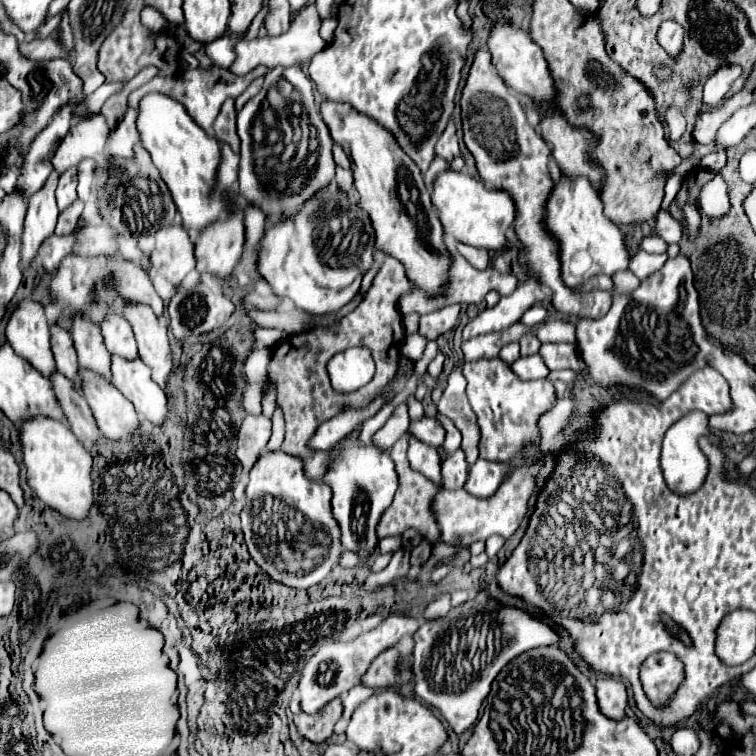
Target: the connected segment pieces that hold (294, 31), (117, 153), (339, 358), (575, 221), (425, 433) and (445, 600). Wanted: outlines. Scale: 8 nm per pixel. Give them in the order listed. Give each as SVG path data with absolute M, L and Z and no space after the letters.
M308 5L304 7L292 21L290 29L284 33L284 35L278 35L278 37L262 37L262 39L254 39L254 41L246 41L246 39L240 39L236 45L234 45L234 53L236 53L236 59L234 63L228 67L234 75L246 75L250 73L256 65L266 65L266 67L276 67L276 65L284 65L284 67L290 67L290 65L302 65L304 61L312 59L318 51L322 51L326 47L326 41L318 35L318 29L320 29L320 17L316 13L316 7L314 5Z
M128 109L126 117L120 121L116 131L112 133L112 139L106 147L106 153L110 157L132 157L132 147L140 141L136 131L136 109Z
M354 347L334 355L328 363L328 375L334 391L356 391L374 375L374 361L370 351L366 347Z
M560 173L560 177L554 179L554 187L546 203L544 227L550 229L550 235L558 241L562 281L568 287L576 287L592 275L614 275L616 271L628 267L630 255L624 247L622 231L608 217L604 217L598 191L586 177L566 179L566 175Z
M422 417L416 423L410 423L408 431L412 433L412 437L416 437L418 441L430 445L430 447L442 447L444 441L444 427L438 419L432 417Z
M438 595L434 601L430 601L424 609L424 617L426 619L436 619L436 617L444 617L450 609L450 595Z

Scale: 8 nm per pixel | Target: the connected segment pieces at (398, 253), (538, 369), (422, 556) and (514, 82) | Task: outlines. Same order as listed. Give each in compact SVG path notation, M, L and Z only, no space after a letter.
M322 99L320 115L330 129L334 143L348 149L354 171L354 187L360 193L360 207L372 221L376 245L386 255L392 255L406 267L406 275L420 289L436 295L446 285L448 249L442 239L442 225L432 205L430 193L424 187L422 173L414 161L400 149L396 139L378 127L374 119L354 111L350 103L334 103Z
M538 353L520 357L520 359L516 359L510 367L512 367L512 371L514 371L520 379L546 379L548 373L550 373Z
M422 539L422 543L418 547L414 547L412 551L412 571L418 571L422 567L422 563L426 563L432 555L432 545L428 543L428 539Z
M498 23L498 27L490 27L488 37L488 51L492 55L492 63L498 69L500 77L512 85L514 91L520 95L532 97L536 101L546 101L554 95L554 85L550 79L548 65L542 57L542 49L534 43L528 31L518 31L516 27L510 27L510 23Z

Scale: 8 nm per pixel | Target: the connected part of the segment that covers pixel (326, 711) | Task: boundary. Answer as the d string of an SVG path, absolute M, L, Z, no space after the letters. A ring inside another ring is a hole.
M332 699L330 703L326 703L326 707L322 707L318 713L314 715L294 715L294 725L298 729L298 733L302 737L306 737L308 741L314 743L322 743L332 735L332 729L336 725L336 721L342 715L342 699Z

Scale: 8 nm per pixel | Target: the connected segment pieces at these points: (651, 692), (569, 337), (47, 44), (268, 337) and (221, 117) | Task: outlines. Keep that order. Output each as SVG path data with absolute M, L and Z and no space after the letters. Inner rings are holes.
M654 653L642 663L640 675L646 695L656 705L662 705L682 683L684 665L672 653Z
M552 319L544 325L532 327L542 343L574 343L574 323L564 319Z
M48 37L44 41L34 41L34 39L26 39L18 45L18 51L22 57L28 57L32 61L48 61L48 59L56 59L56 57L64 57L70 59L66 55L66 51L58 45L56 39Z
M258 327L258 329L254 331L254 337L256 337L256 341L258 341L258 343L262 343L262 345L270 347L270 345L276 345L278 341L282 341L282 339L286 337L286 333L284 333L284 331L280 331L280 329L266 329L266 327Z
M226 99L222 105L216 121L214 121L214 135L216 139L228 143L234 153L240 149L240 139L236 135L236 111L234 111L234 99Z

